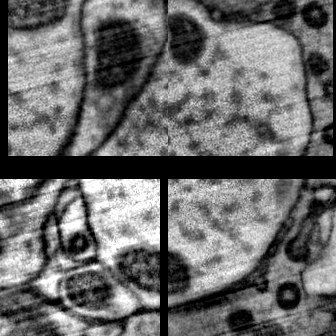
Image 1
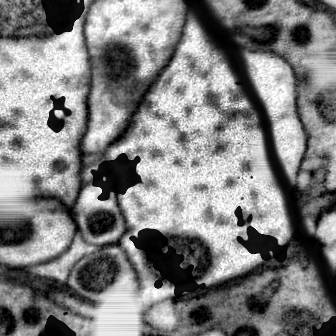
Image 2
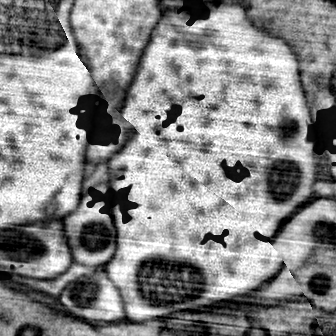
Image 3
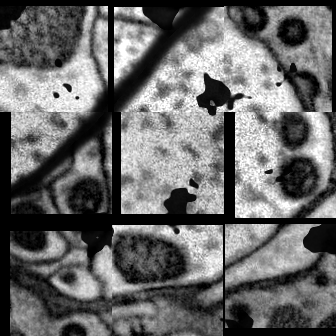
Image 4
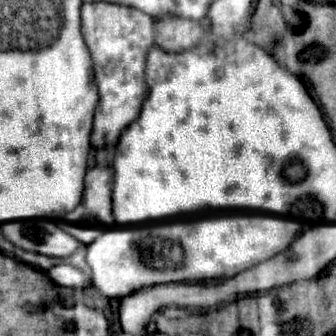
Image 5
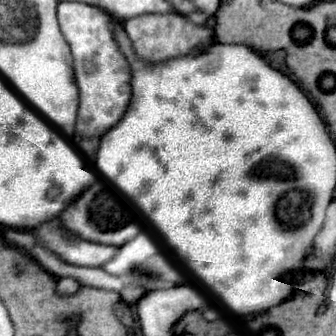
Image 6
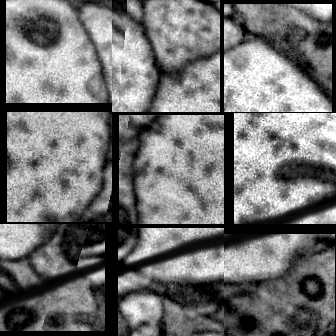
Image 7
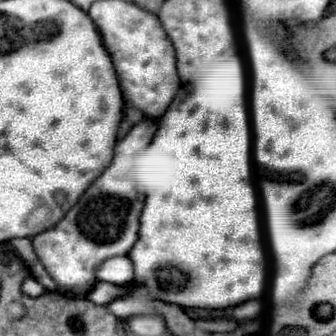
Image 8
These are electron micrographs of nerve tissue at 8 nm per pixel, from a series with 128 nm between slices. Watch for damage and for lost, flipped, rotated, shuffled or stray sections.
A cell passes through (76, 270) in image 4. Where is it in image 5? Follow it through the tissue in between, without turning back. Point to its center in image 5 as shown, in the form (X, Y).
(65, 275)

